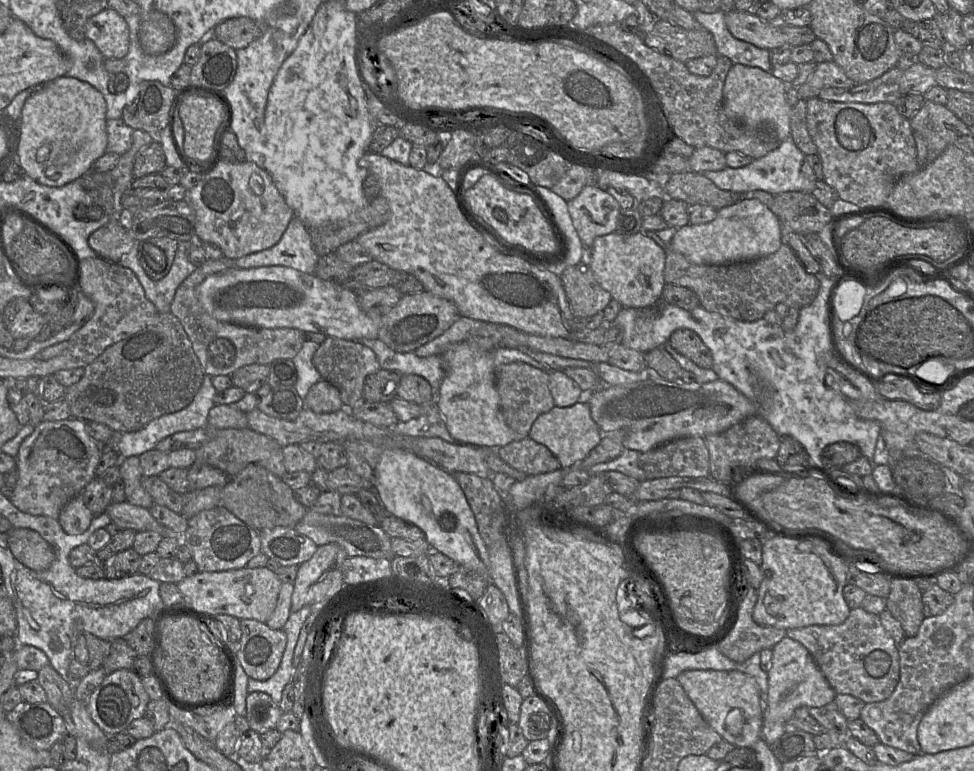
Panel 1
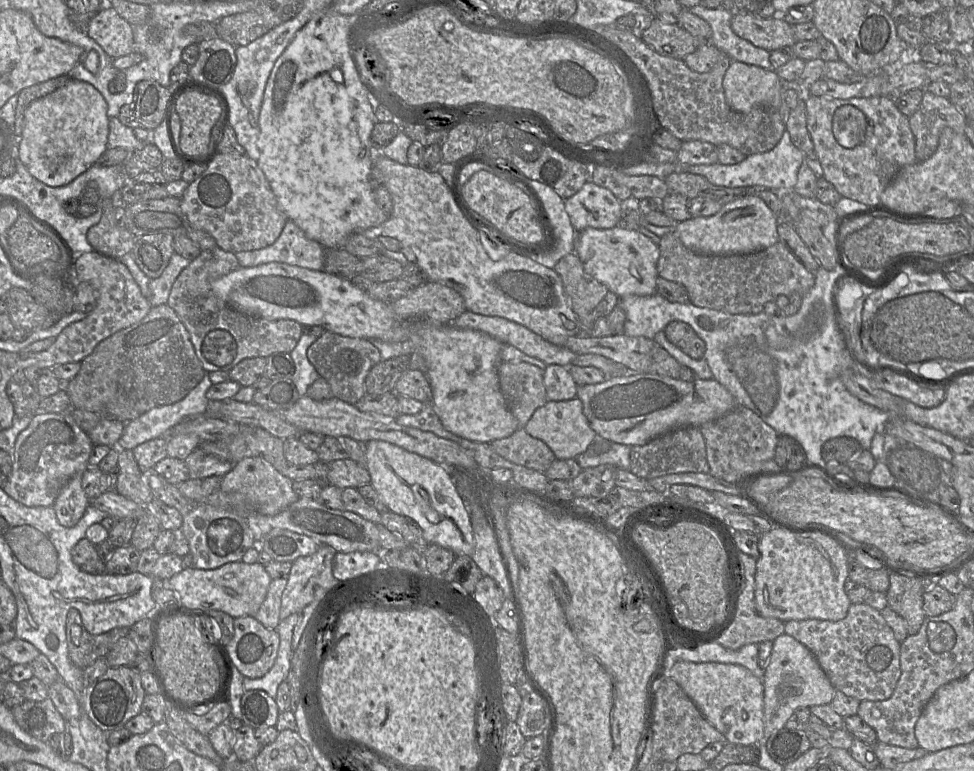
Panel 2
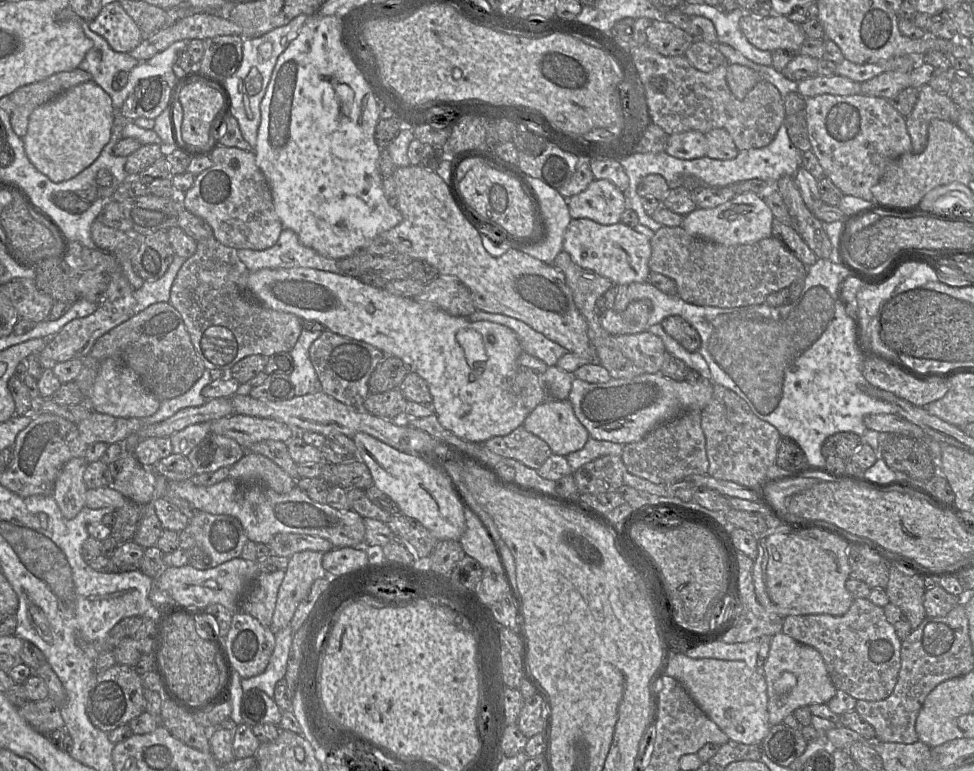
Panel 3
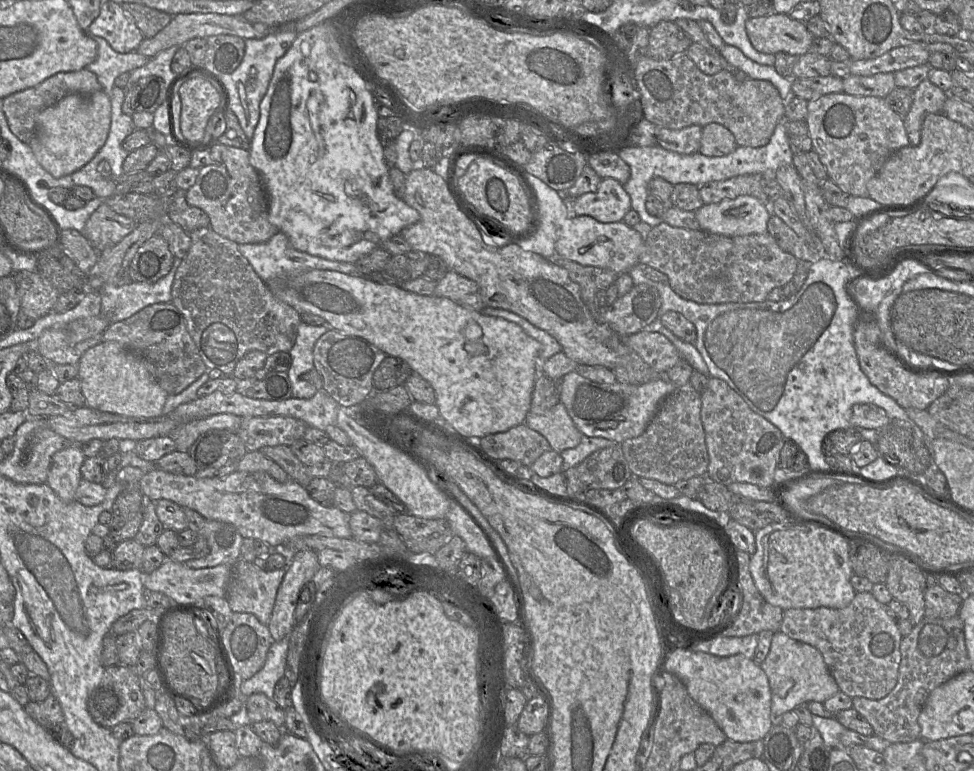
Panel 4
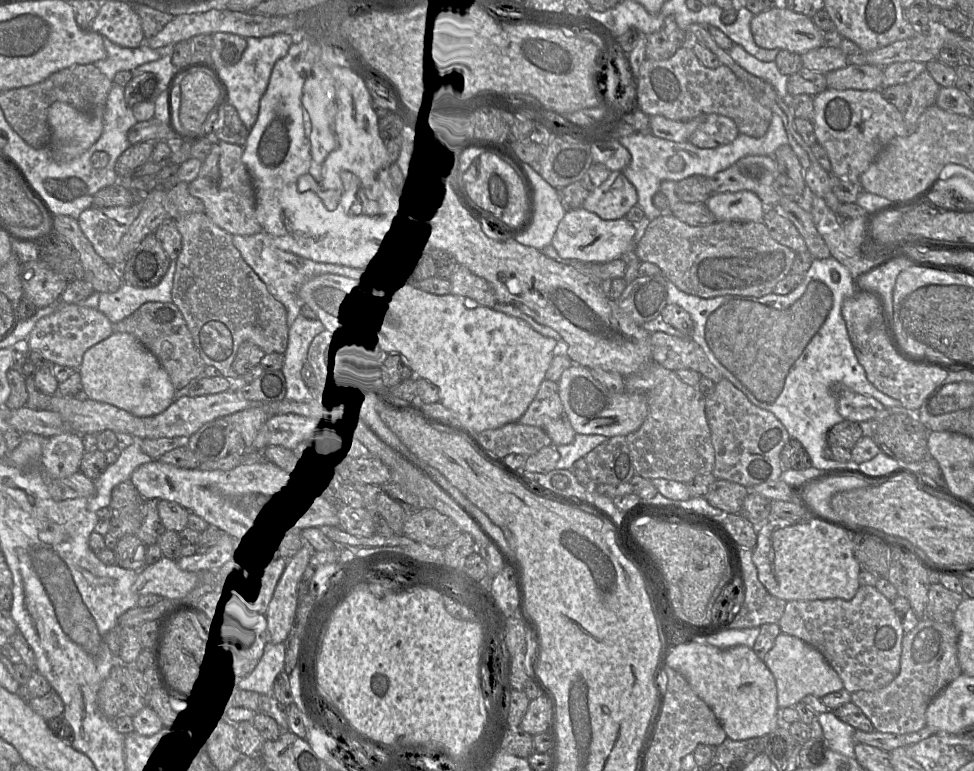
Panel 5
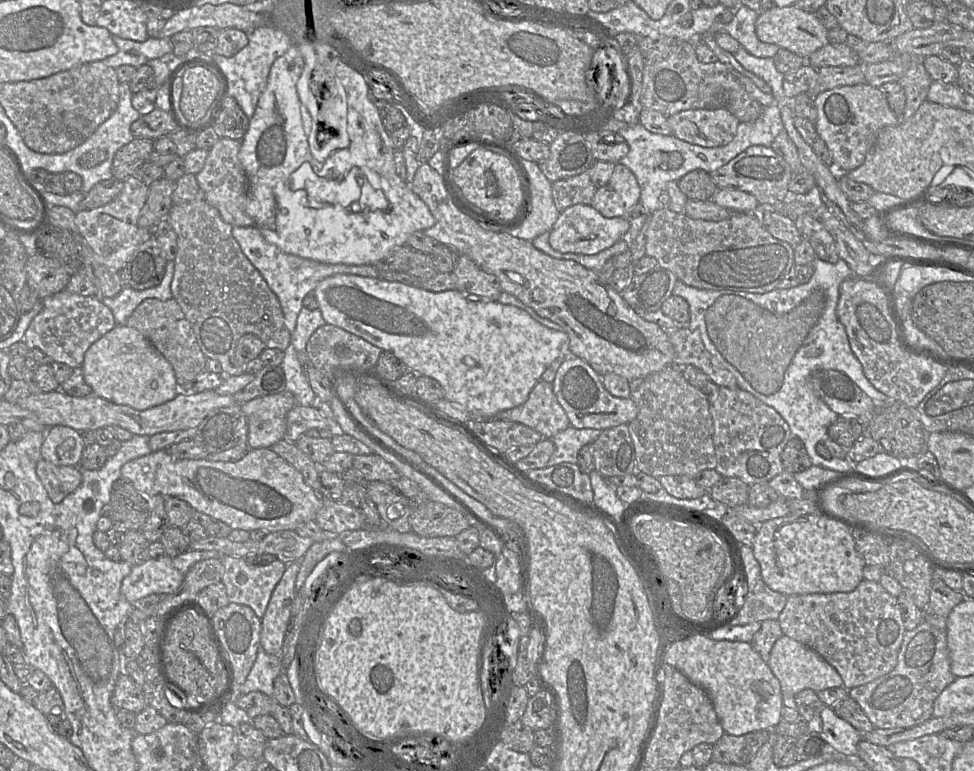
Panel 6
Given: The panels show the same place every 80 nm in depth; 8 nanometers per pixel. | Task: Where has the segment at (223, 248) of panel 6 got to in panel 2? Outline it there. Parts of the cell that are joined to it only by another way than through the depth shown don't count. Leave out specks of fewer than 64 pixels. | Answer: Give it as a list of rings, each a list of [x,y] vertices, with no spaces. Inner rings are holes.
[[[220,247],[201,251],[180,273],[170,291],[167,305],[175,311],[189,333],[195,353],[206,373],[229,372],[248,358],[267,358],[276,353],[290,354],[303,334],[303,326],[294,320],[251,317],[229,307],[213,294],[212,283],[239,268],[233,252]]]

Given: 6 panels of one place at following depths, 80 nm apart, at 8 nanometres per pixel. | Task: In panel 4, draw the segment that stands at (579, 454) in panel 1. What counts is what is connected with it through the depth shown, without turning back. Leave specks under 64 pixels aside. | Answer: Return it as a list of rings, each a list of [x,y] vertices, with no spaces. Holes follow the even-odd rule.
[[[561,402],[543,414],[528,412],[524,423],[543,435],[551,449],[559,454],[566,449],[578,446],[583,436]]]

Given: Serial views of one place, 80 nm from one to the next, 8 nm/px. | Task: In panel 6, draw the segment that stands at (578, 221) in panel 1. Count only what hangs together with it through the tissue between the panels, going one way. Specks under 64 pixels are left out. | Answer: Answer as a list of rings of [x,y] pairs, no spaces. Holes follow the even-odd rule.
[[[618,162],[608,183],[596,189],[590,205],[606,218],[624,216],[640,201],[640,191],[632,171]]]

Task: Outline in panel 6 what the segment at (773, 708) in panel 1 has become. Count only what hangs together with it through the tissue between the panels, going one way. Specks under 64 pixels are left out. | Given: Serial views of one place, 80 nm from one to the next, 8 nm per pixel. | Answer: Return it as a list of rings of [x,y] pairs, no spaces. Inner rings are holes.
[[[785,635],[775,642],[767,663],[780,682],[784,700],[794,700],[795,695],[804,689],[818,692],[844,685],[839,673],[820,654]]]

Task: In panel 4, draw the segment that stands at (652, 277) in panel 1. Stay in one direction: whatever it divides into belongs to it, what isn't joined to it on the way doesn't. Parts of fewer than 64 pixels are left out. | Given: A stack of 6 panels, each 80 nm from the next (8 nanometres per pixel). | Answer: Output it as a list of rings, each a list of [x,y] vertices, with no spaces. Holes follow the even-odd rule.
[[[577,215],[568,217],[558,230],[555,250],[559,255],[581,265],[609,269],[621,274],[639,263],[643,242],[640,233],[623,221],[601,223],[591,216]]]

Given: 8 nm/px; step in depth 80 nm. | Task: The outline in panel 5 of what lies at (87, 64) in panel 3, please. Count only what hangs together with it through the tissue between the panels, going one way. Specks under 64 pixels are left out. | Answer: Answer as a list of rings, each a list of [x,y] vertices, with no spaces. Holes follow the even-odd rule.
[[[104,37],[104,46],[107,51],[105,59],[93,64],[110,80],[114,80],[117,72],[121,70],[134,70],[138,66],[156,61],[167,54],[173,54],[173,46],[167,45],[160,48],[150,48],[140,45],[136,48],[121,47]]]

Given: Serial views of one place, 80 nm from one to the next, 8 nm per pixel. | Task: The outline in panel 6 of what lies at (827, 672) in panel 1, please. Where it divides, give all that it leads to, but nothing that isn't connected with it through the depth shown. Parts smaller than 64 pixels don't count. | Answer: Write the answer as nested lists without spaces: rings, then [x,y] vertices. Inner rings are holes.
[[[865,579],[851,592],[788,596],[778,622],[783,635],[820,654],[839,673],[847,690],[891,672],[897,665],[898,653],[906,632],[897,597],[887,592],[879,582]]]

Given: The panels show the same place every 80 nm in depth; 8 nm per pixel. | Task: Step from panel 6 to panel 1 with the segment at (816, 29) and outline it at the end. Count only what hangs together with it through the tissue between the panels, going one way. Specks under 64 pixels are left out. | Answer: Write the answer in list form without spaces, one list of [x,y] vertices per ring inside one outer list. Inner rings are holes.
[[[736,9],[725,13],[724,19],[728,31],[736,39],[766,50],[787,45],[779,22],[765,22],[755,14]]]

